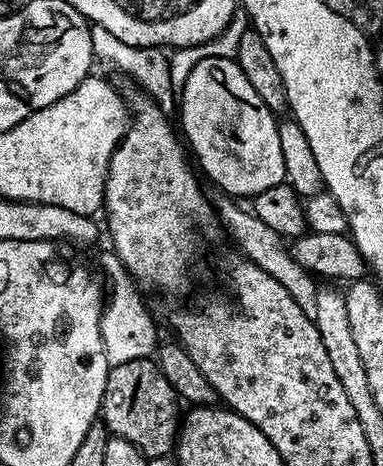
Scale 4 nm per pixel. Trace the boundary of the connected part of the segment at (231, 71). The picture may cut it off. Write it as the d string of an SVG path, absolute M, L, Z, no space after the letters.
M231 59L200 60L200 64L192 68L192 76L188 76L184 88L180 91L180 114L181 110L181 133L188 139L189 149L196 155L197 165L199 167L202 165L206 169L207 176L214 178L215 187L244 200L246 197L249 199L264 192L269 186L274 186L279 180L285 179L284 155L280 153L278 147L278 122L274 120L270 122L272 111L262 105L260 96L252 92L252 84L248 84L246 77L238 73L238 67L232 64Z

